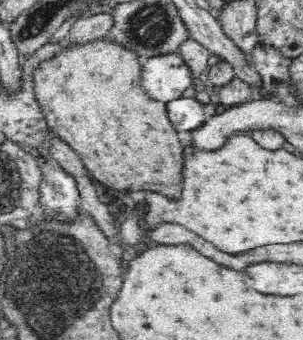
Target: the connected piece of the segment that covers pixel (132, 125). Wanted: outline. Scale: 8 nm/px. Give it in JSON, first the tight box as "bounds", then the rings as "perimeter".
{"bounds":[34,39,184,199],"perimeter":[[[106,39],[96,40],[86,45],[65,48],[52,59],[34,70],[35,98],[40,104],[46,123],[81,157],[85,171],[94,180],[114,191],[148,191],[160,193],[168,199],[182,197],[182,169],[184,169],[184,149],[178,133],[168,121],[166,105],[150,99],[140,87],[141,60],[120,46]]]}

